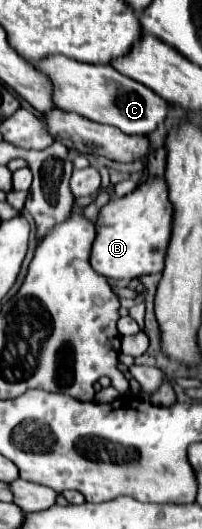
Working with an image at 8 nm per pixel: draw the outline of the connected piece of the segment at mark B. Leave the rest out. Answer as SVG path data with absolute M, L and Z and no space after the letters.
M149 177L125 197L113 197L101 207L95 223L95 243L91 265L107 279L135 279L151 273L161 273L171 239L171 201L167 195L165 177Z

